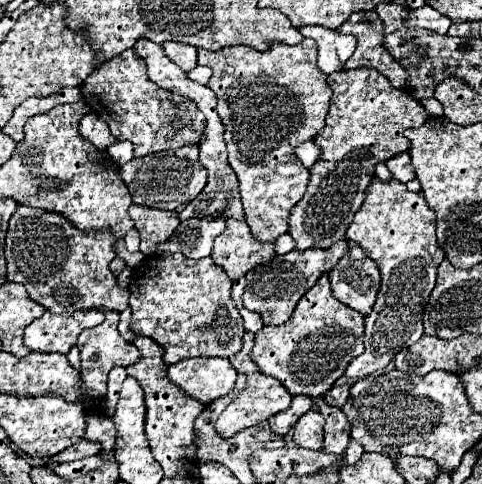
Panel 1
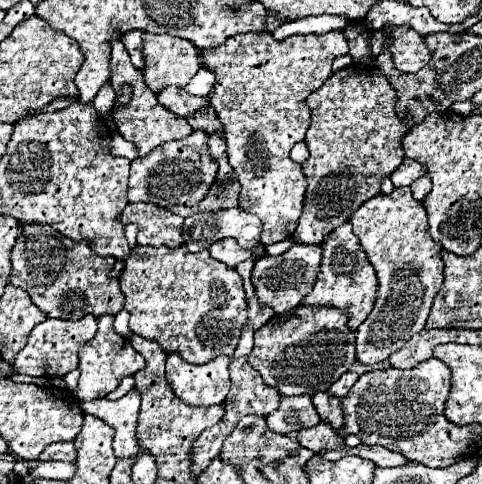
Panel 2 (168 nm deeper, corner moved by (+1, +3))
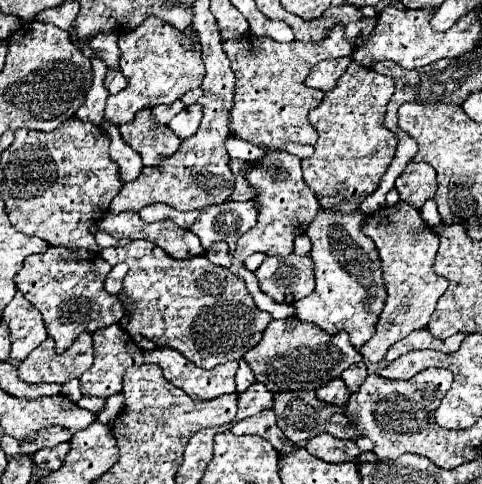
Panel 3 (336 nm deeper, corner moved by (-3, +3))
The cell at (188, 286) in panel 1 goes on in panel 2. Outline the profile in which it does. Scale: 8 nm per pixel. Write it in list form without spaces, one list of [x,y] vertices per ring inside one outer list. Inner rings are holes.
[[[136,246],[124,262],[120,290],[126,296],[132,334],[154,340],[166,354],[176,352],[192,364],[204,364],[220,354],[232,356],[248,316],[242,278],[216,262],[208,250],[192,254],[184,246]]]

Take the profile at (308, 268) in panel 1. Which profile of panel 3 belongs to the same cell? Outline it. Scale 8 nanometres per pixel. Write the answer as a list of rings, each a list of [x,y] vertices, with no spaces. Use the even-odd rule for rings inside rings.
[[[268,256],[256,270],[258,286],[276,302],[294,304],[314,290],[314,264],[310,256]]]

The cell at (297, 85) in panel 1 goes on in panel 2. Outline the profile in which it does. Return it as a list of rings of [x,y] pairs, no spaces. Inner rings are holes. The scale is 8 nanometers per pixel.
[[[340,30],[336,32],[328,32],[324,36],[316,36],[316,34],[308,34],[308,36],[290,36],[286,40],[276,40],[270,32],[246,32],[246,34],[234,34],[230,36],[224,44],[220,44],[220,48],[212,48],[208,52],[202,52],[202,66],[212,70],[216,74],[216,84],[212,88],[212,96],[210,98],[210,106],[216,110],[222,126],[224,126],[224,138],[226,138],[226,152],[228,152],[228,162],[230,166],[234,168],[234,172],[238,174],[238,182],[242,184],[242,190],[240,190],[240,208],[244,212],[252,212],[256,214],[260,220],[262,220],[262,234],[260,234],[260,240],[264,246],[268,244],[274,244],[274,242],[280,242],[280,240],[286,240],[292,236],[292,232],[296,230],[296,224],[298,224],[298,218],[302,214],[302,200],[304,200],[304,192],[306,192],[306,178],[304,178],[304,172],[302,172],[302,166],[296,164],[288,154],[290,154],[290,148],[304,140],[304,134],[310,126],[310,116],[312,116],[312,110],[310,106],[306,104],[306,98],[312,90],[320,88],[320,84],[332,74],[332,60],[336,56],[342,56],[348,52],[348,44],[344,40],[344,34]]]

